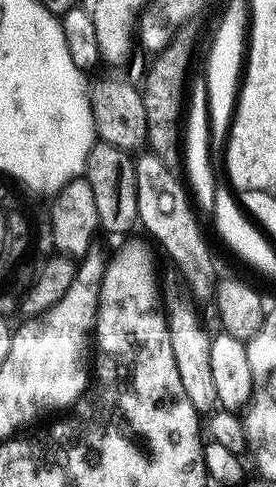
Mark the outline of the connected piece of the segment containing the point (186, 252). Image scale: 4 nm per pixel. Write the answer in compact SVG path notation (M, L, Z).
M151 151L141 152L135 158L135 163L139 224L142 229L144 225L145 231L164 248L165 255L176 264L176 269L184 276L189 291L198 300L211 302L218 280L216 265L212 262L212 253L208 250L203 235L200 234L193 202L181 178L176 178L177 174L169 170L166 163L162 163L162 159L158 159Z

